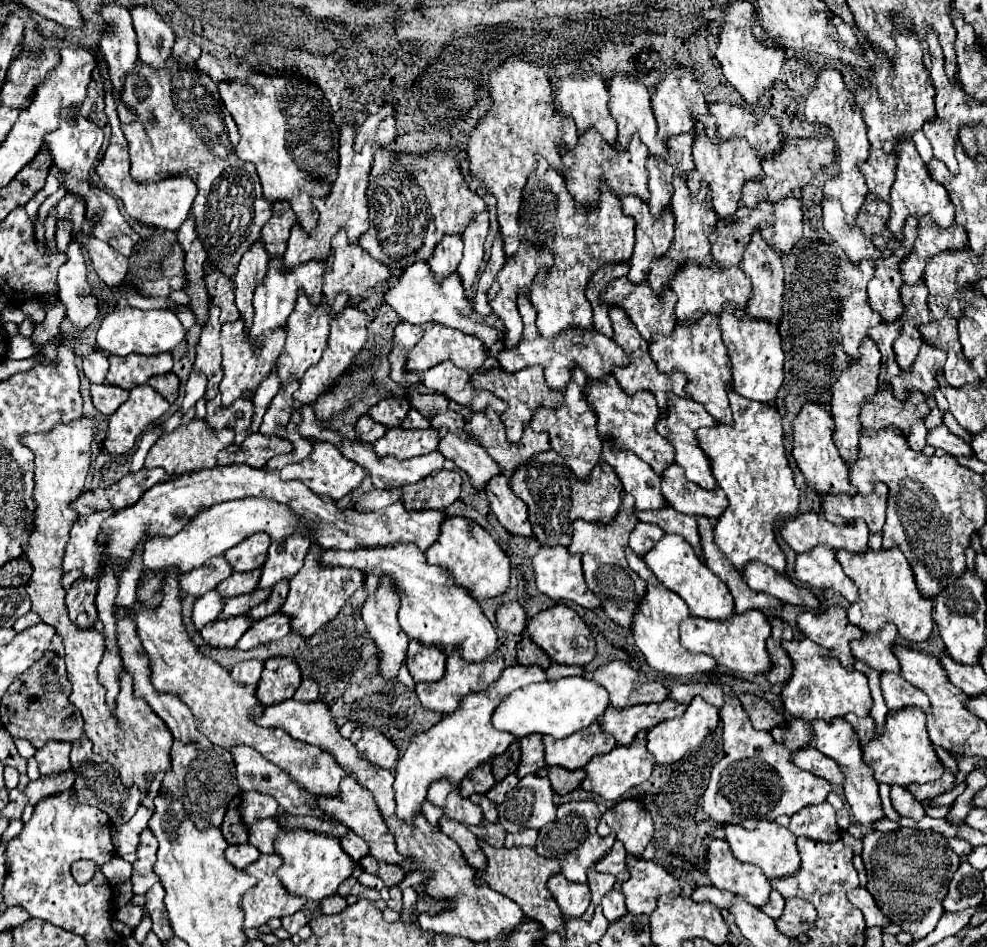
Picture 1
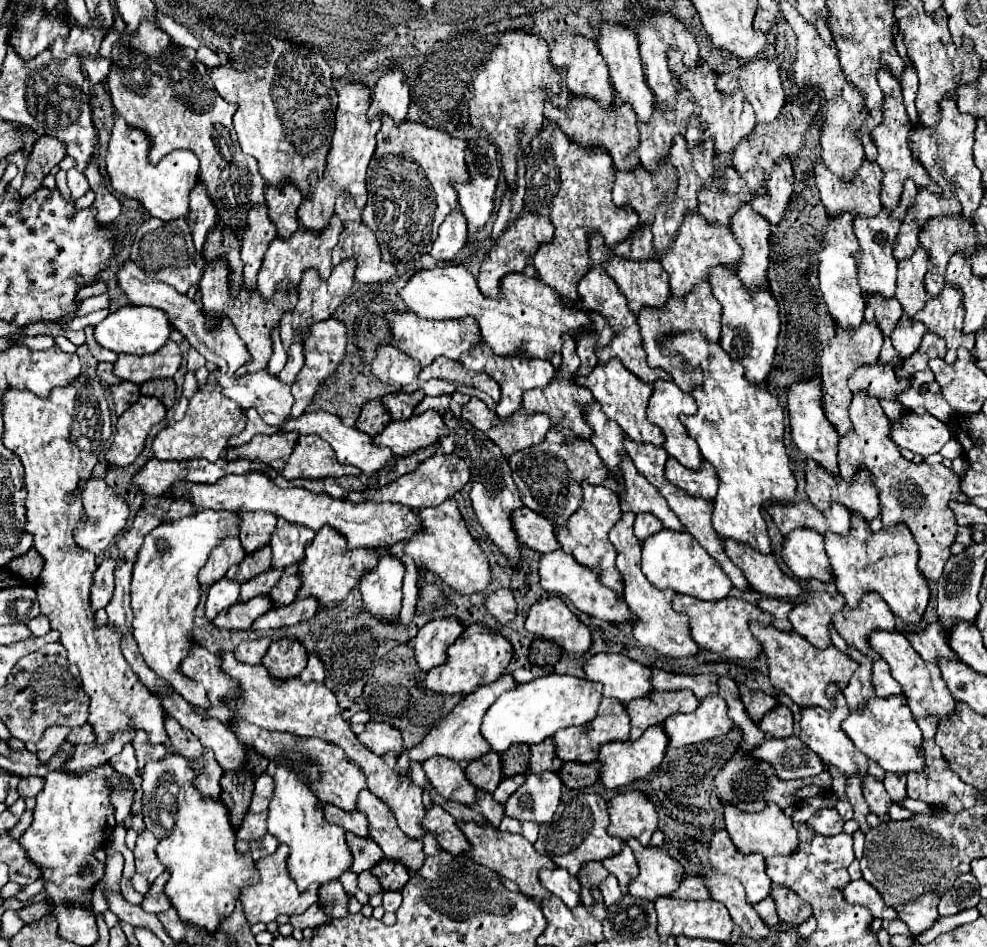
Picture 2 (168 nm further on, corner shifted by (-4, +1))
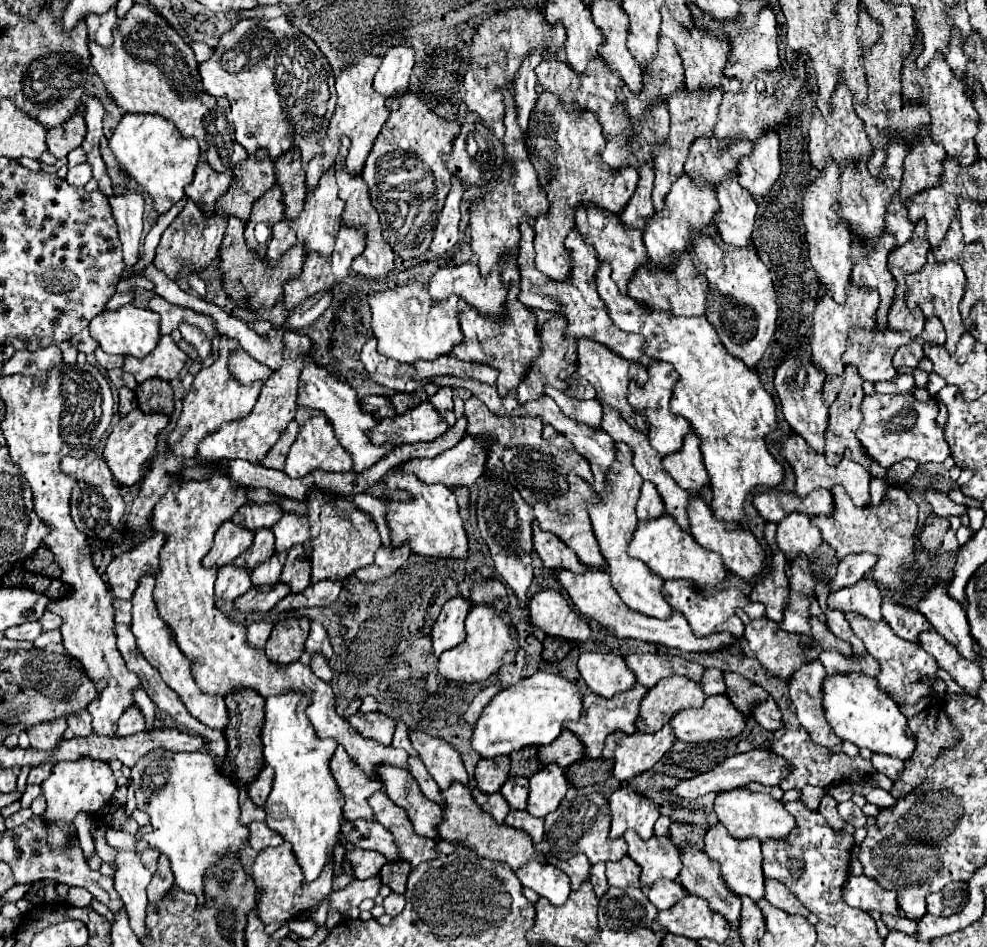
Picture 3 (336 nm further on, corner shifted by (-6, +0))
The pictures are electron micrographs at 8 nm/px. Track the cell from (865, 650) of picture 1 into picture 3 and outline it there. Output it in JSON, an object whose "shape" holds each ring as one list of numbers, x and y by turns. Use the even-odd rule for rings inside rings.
{"shape":[[866,579,854,583,852,587,838,589,828,595,828,609,842,611,842,613,858,613,872,621,882,621,882,595,874,583,866,583]]}

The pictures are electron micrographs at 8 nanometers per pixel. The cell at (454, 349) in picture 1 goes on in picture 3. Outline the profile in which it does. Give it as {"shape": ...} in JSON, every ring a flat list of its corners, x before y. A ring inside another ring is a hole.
{"shape":[[408,283,404,287,372,295,370,311,378,351,386,357,406,363,416,363,420,359,432,361,440,355,450,355,452,349,462,343,458,297,448,299,446,303,434,303,426,287,420,283]]}

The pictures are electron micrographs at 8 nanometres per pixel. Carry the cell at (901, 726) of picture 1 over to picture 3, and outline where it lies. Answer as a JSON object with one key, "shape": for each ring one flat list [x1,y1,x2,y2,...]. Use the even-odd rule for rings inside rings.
{"shape":[[862,673,828,675,824,683,824,711,828,723,840,739,866,747,872,753,894,755,908,761,916,749,916,735,910,731,908,719,902,715,900,705,878,687,874,677]]}

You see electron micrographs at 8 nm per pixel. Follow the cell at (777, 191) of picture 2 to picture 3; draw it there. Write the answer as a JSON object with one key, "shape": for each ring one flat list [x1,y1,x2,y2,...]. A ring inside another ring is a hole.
{"shape":[[768,135,754,143,754,153,740,163,738,183,750,191,756,203,764,203,782,173,778,135]]}

